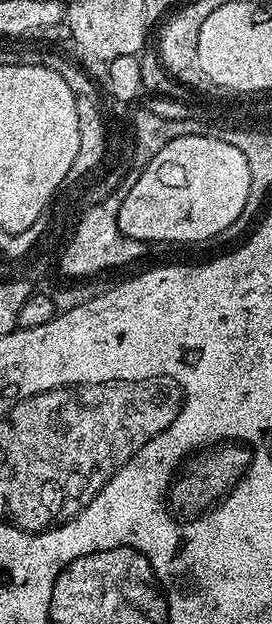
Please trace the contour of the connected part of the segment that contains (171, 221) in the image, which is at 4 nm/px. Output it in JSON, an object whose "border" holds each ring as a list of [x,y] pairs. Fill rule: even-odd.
{"border":[[[189,136],[177,138],[163,146],[163,150],[151,158],[147,170],[139,174],[139,182],[130,187],[127,198],[123,198],[123,206],[119,206],[119,230],[125,236],[130,236],[136,240],[144,242],[146,245],[152,244],[197,244],[200,240],[209,240],[212,236],[217,236],[220,232],[228,233],[232,229],[234,222],[243,213],[244,207],[247,206],[248,196],[251,194],[251,170],[248,169],[247,158],[242,150],[237,150],[235,146],[227,142],[219,141],[217,138]]]}

